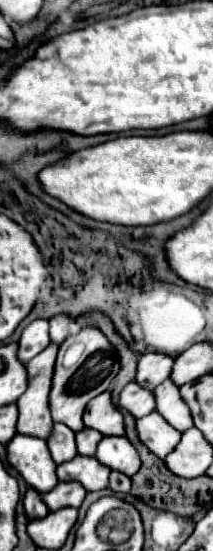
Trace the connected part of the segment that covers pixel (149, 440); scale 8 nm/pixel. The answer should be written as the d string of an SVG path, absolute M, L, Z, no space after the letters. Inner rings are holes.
M152 412L146 418L136 420L136 430L140 434L140 440L158 458L166 458L176 448L176 444L180 442L180 436L182 436L158 412Z

